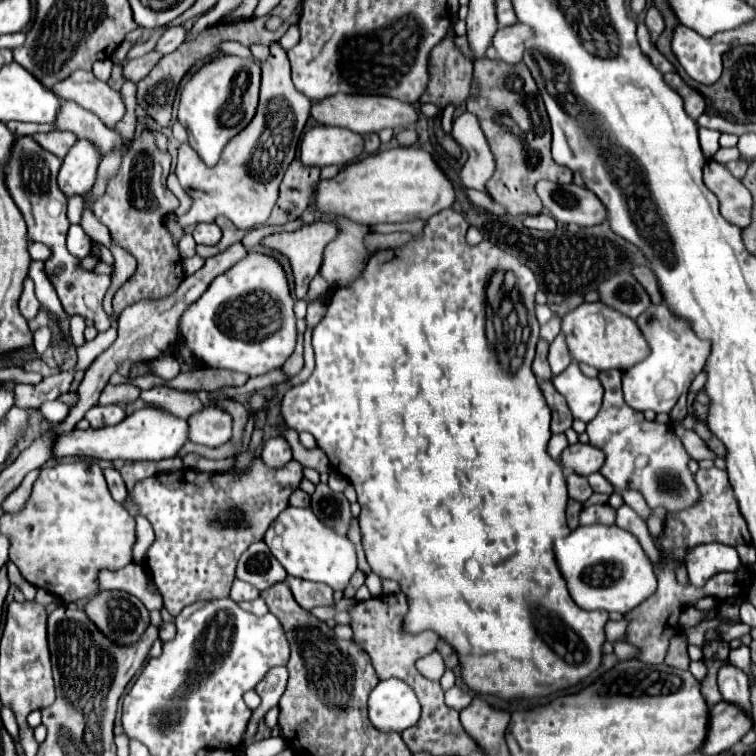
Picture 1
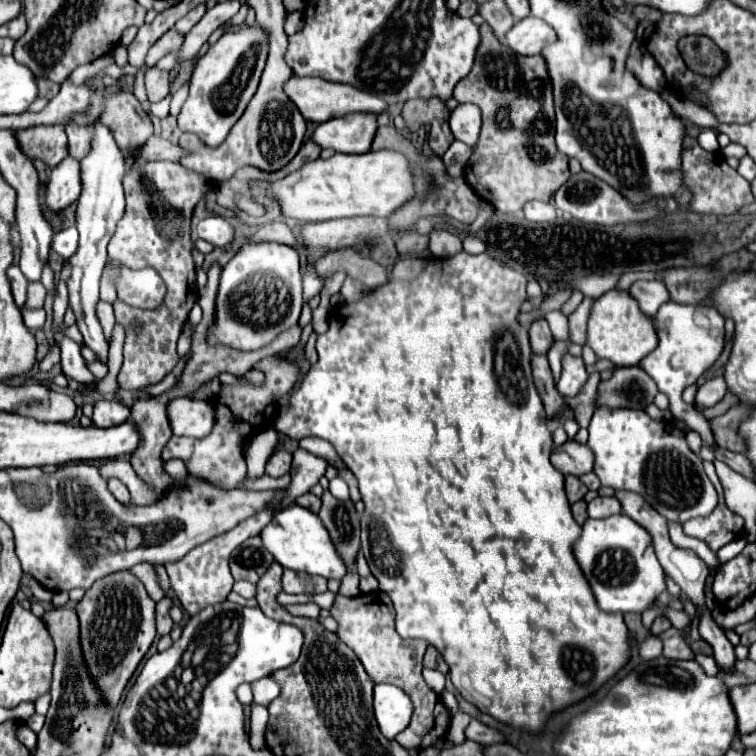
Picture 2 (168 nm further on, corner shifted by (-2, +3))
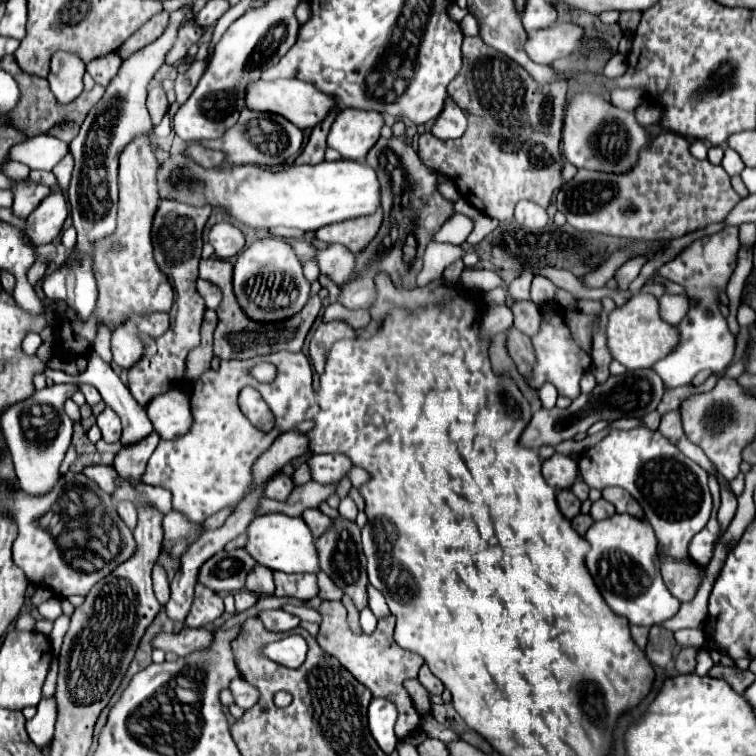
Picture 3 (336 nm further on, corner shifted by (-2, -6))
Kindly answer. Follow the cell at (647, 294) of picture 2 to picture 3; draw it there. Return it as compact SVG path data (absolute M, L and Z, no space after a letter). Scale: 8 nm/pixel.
M663 294L659 298L659 312L661 318L675 326L687 312L689 312L689 298L687 296L673 296L673 294Z

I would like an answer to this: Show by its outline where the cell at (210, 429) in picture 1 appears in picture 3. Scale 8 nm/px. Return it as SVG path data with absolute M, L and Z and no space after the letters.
M173 388L167 394L161 394L147 406L147 416L163 440L187 434L187 430L191 430L189 392L183 388Z

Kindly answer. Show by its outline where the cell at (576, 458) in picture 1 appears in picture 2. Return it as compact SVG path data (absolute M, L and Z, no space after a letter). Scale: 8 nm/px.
M567 441L559 447L553 447L551 463L563 475L581 477L593 469L593 453L587 449L587 445L581 445L577 441Z

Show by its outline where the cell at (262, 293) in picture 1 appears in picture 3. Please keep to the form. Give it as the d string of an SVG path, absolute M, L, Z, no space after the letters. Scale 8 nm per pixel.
M263 238L245 248L235 262L233 292L241 310L255 322L283 322L295 316L309 298L309 282L303 276L301 262L283 238Z

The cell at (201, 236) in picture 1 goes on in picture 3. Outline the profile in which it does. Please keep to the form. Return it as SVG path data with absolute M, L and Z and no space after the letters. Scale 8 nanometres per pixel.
M219 222L209 230L209 244L215 248L215 256L217 258L231 258L237 256L243 246L245 246L245 238L241 234L239 228L235 228L229 222Z

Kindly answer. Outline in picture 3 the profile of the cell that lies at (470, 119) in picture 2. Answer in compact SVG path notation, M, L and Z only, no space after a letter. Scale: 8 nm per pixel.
M447 98L447 104L439 114L431 132L437 138L447 140L447 138L461 138L465 130L467 130L467 114L451 98Z

